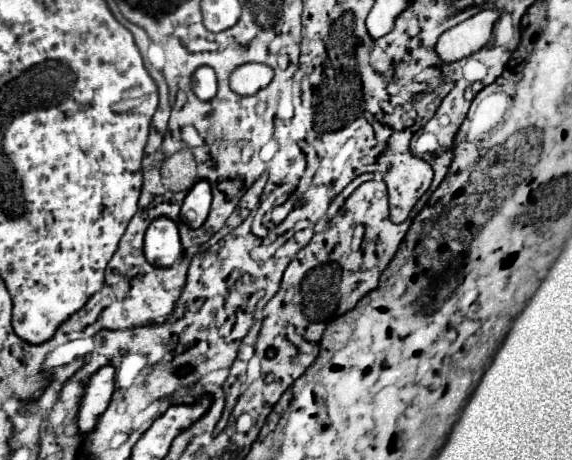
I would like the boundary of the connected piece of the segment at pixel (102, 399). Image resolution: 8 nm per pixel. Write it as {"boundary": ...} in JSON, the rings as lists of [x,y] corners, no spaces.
{"boundary":[[[103,366],[99,372],[95,372],[85,388],[85,396],[79,402],[79,432],[91,432],[95,426],[95,420],[99,414],[105,412],[111,394],[113,394],[113,376],[115,368],[113,366]]]}

